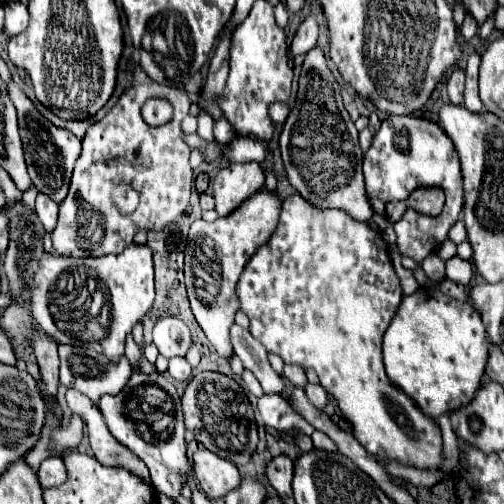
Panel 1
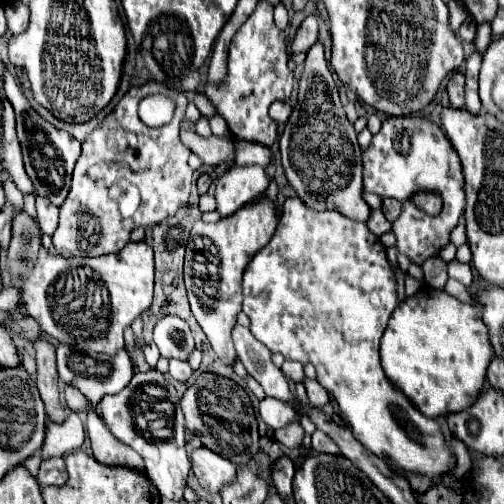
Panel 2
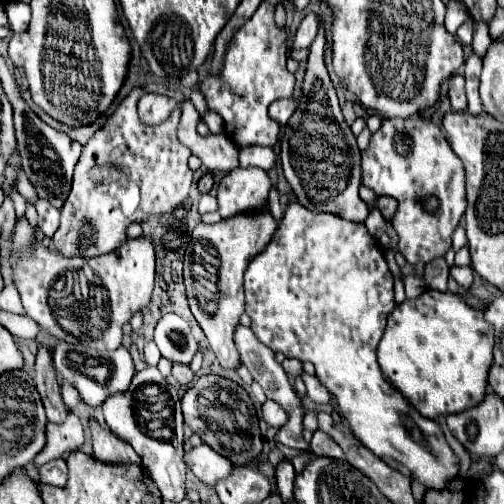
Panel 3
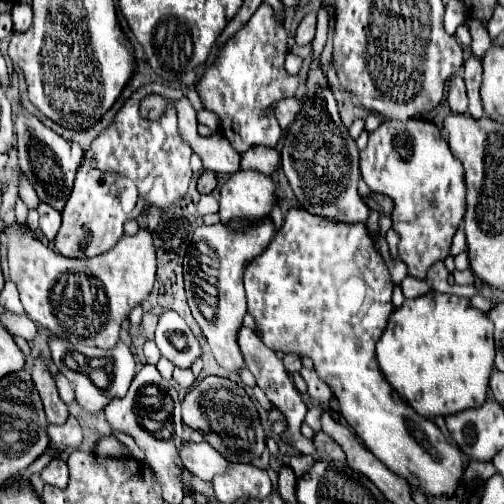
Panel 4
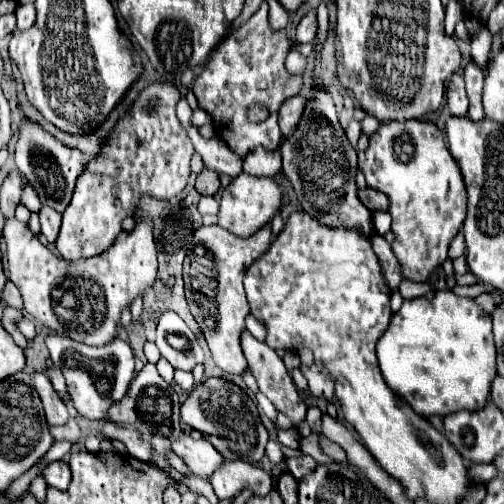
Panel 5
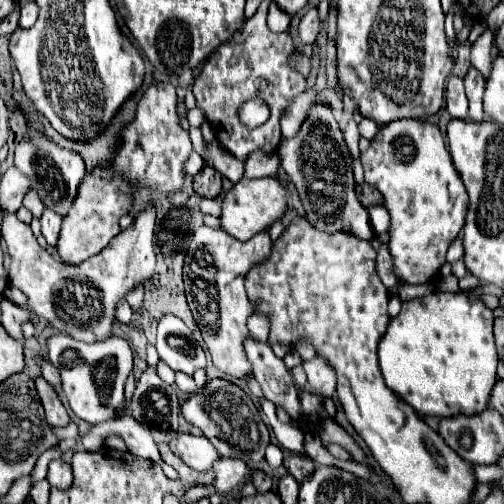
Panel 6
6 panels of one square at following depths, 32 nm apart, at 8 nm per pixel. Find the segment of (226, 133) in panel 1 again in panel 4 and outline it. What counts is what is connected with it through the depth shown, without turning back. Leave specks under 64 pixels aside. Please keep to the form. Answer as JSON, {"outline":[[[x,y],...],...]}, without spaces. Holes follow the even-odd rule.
{"outline":[[[206,109],[197,112],[198,124],[203,124],[208,126],[213,133],[218,133],[220,131],[220,121],[218,116],[213,112]]]}

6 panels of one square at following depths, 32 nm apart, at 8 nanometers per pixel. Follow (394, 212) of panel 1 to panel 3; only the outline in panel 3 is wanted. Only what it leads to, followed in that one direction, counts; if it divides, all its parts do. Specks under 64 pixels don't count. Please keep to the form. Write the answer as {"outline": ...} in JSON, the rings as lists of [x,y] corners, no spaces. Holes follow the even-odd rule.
{"outline":[[[380,196],[380,198],[376,200],[376,208],[382,212],[382,216],[384,216],[386,220],[392,220],[392,216],[394,216],[394,212],[396,212],[396,200]]]}

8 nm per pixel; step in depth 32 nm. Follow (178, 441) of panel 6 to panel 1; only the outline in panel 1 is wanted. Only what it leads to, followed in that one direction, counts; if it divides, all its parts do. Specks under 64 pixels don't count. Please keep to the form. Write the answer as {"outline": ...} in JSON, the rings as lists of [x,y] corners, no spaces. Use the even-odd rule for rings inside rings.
{"outline":[[[207,449],[196,452],[193,461],[195,465],[192,470],[200,487],[210,498],[222,498],[226,492],[240,485],[238,468]]]}

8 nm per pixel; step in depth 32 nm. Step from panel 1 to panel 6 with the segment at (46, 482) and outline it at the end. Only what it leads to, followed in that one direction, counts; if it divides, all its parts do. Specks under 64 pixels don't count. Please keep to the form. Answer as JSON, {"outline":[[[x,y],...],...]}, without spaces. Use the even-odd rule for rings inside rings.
{"outline":[[[52,460],[48,468],[48,482],[56,488],[70,488],[72,486],[72,466],[64,460]]]}

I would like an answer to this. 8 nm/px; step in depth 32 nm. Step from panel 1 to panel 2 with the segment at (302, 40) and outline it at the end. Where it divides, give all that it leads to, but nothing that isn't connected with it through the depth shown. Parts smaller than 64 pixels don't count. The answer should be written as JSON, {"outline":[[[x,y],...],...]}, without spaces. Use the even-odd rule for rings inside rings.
{"outline":[[[310,14],[304,18],[304,22],[296,32],[296,38],[292,42],[292,52],[308,52],[310,46],[316,42],[316,38],[318,38],[318,20],[314,14]]]}

